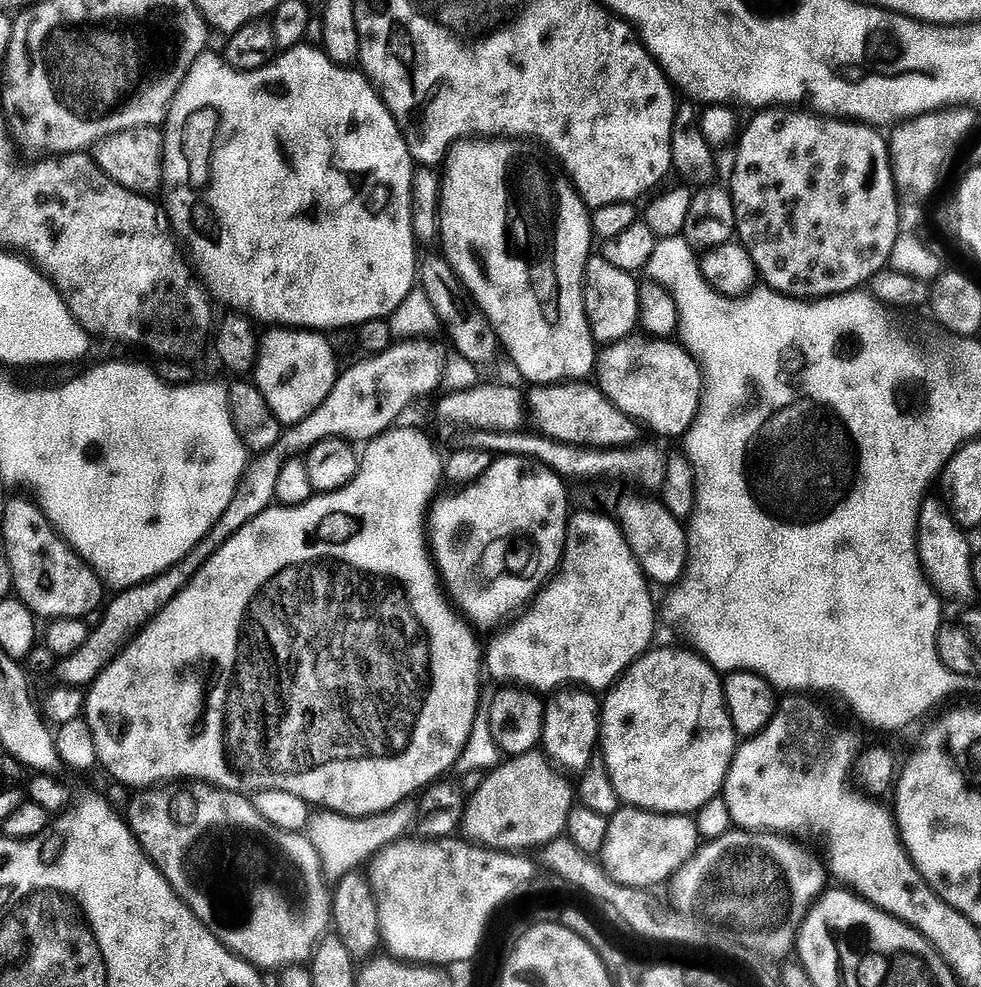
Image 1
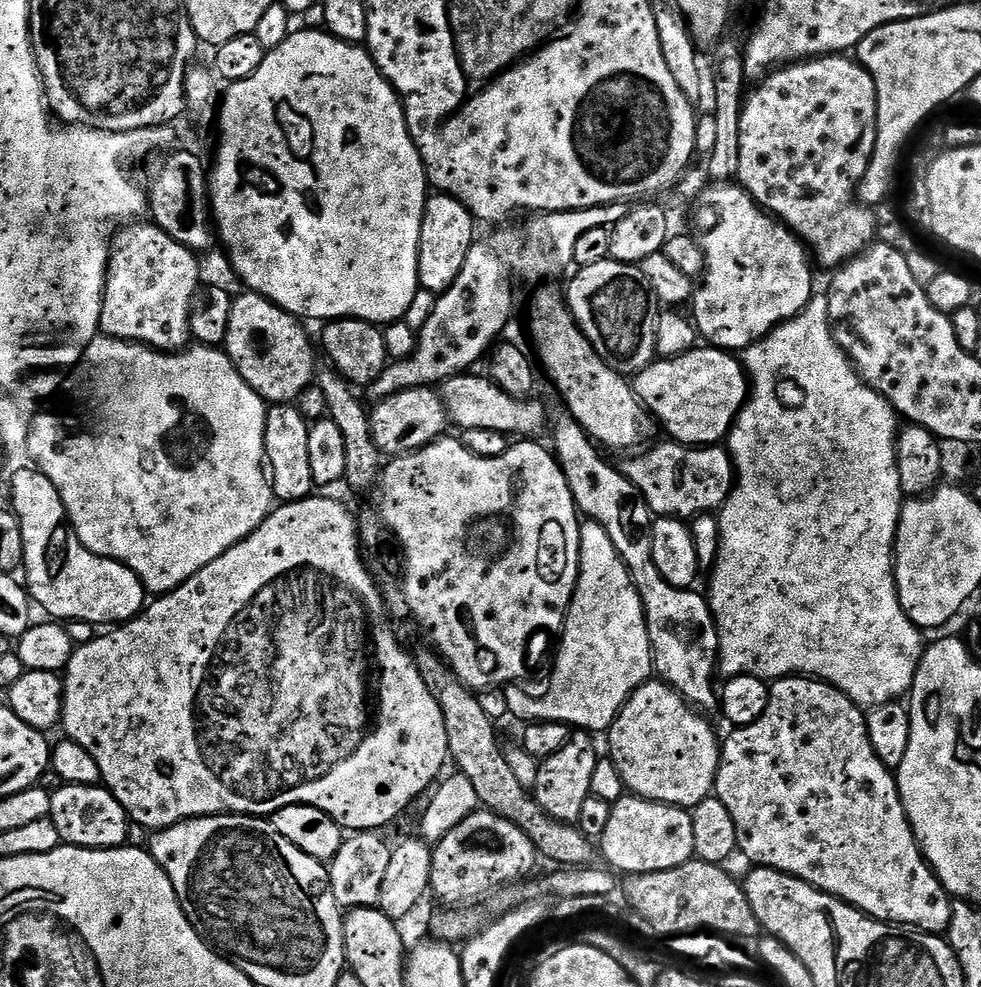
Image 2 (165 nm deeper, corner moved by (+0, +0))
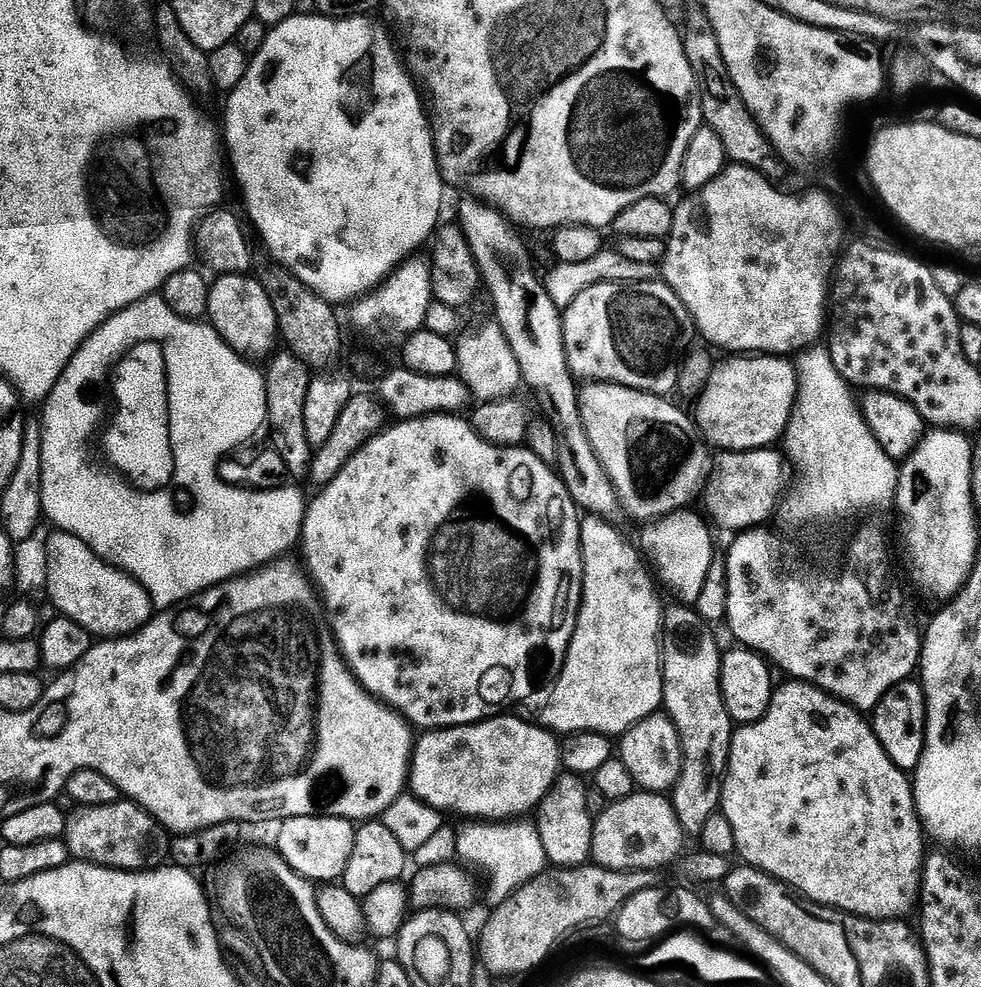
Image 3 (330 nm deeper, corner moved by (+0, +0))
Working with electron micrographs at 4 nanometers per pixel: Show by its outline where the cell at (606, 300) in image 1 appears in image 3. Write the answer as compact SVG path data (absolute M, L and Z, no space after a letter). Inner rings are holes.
M633 280L630 284L619 284L619 282L602 282L590 286L586 290L582 290L582 294L578 294L574 298L574 302L570 302L570 306L563 309L564 318L564 345L566 346L566 358L568 365L572 371L572 375L584 382L599 382L602 384L621 384L627 388L633 388L639 392L649 392L655 396L667 397L669 394L676 392L676 383L680 377L680 365L683 361L685 352L688 351L693 343L694 325L692 315L686 310L686 306L678 298L678 294L674 294L672 287L660 280Z

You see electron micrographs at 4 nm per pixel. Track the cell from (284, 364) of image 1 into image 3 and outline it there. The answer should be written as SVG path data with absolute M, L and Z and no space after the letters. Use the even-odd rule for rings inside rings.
M221 275L216 280L213 279L210 284L207 319L216 333L249 362L267 361L277 351L279 319L275 316L274 306L266 290L251 275Z

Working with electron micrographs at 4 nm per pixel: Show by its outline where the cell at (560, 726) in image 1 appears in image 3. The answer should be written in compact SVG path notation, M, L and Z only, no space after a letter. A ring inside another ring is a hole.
M561 775L535 809L534 823L542 838L542 850L546 850L549 863L555 867L579 867L591 859L594 818L586 806L588 789L589 785L581 777Z

